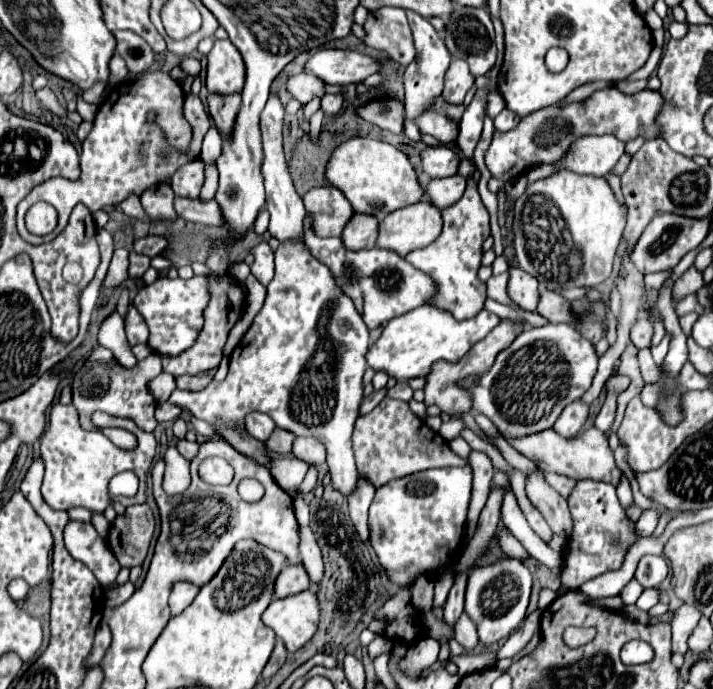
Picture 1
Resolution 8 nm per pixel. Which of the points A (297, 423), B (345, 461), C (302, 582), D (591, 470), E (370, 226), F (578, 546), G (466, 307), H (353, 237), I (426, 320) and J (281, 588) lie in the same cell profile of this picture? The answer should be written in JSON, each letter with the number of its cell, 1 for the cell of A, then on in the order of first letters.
{"A":1,"B":1,"C":2,"D":3,"E":4,"F":5,"G":6,"H":4,"I":7,"J":2}

